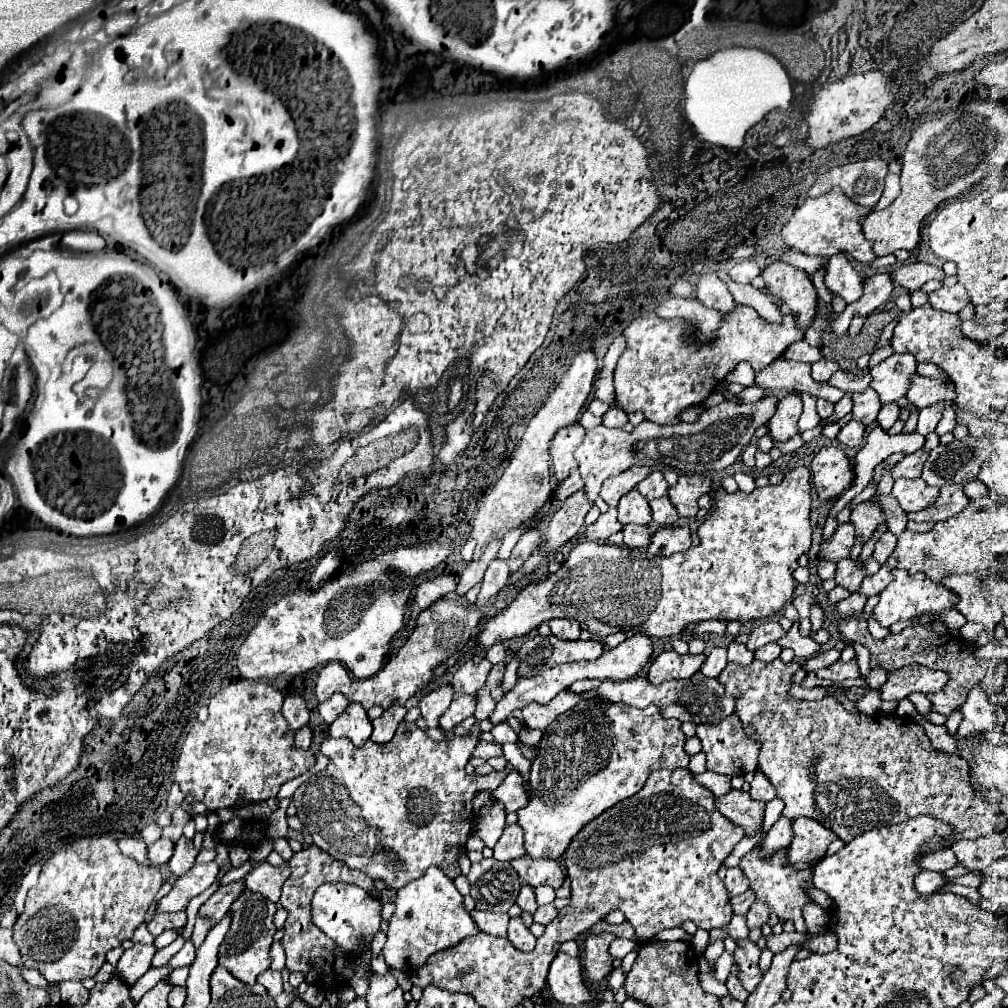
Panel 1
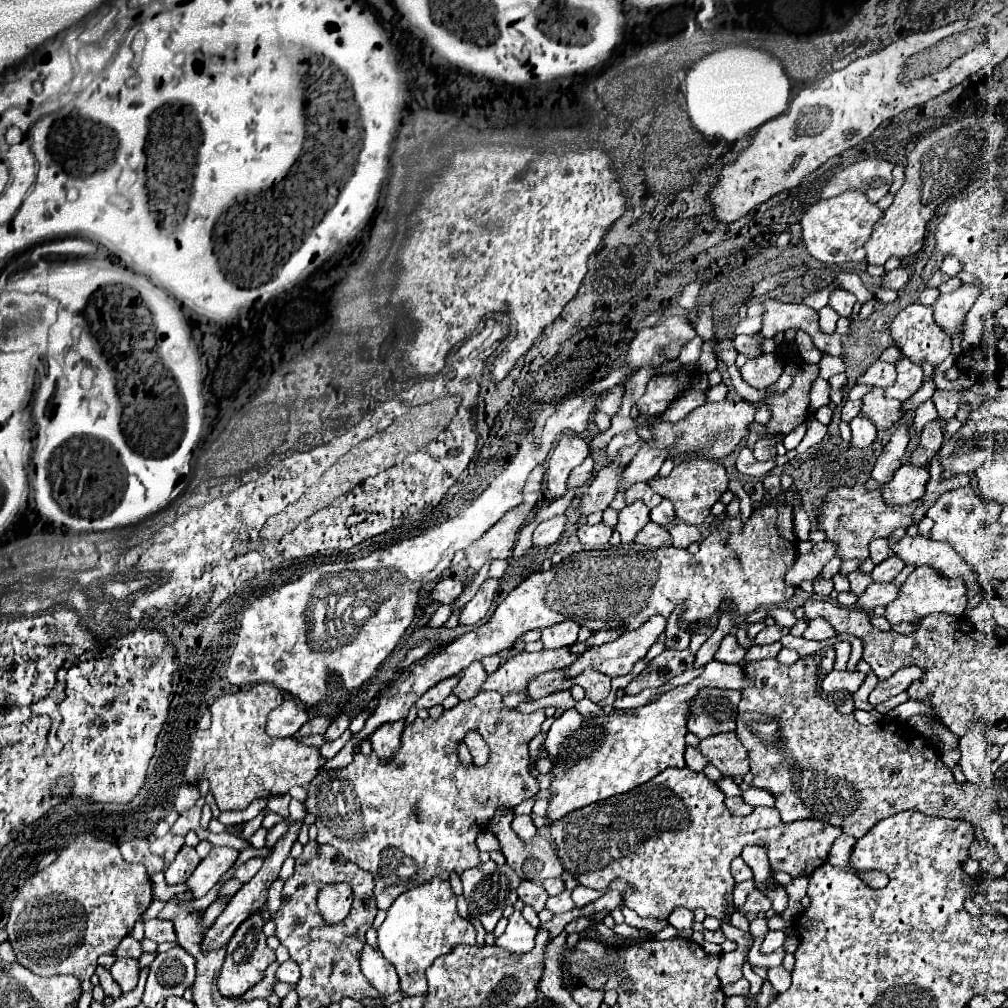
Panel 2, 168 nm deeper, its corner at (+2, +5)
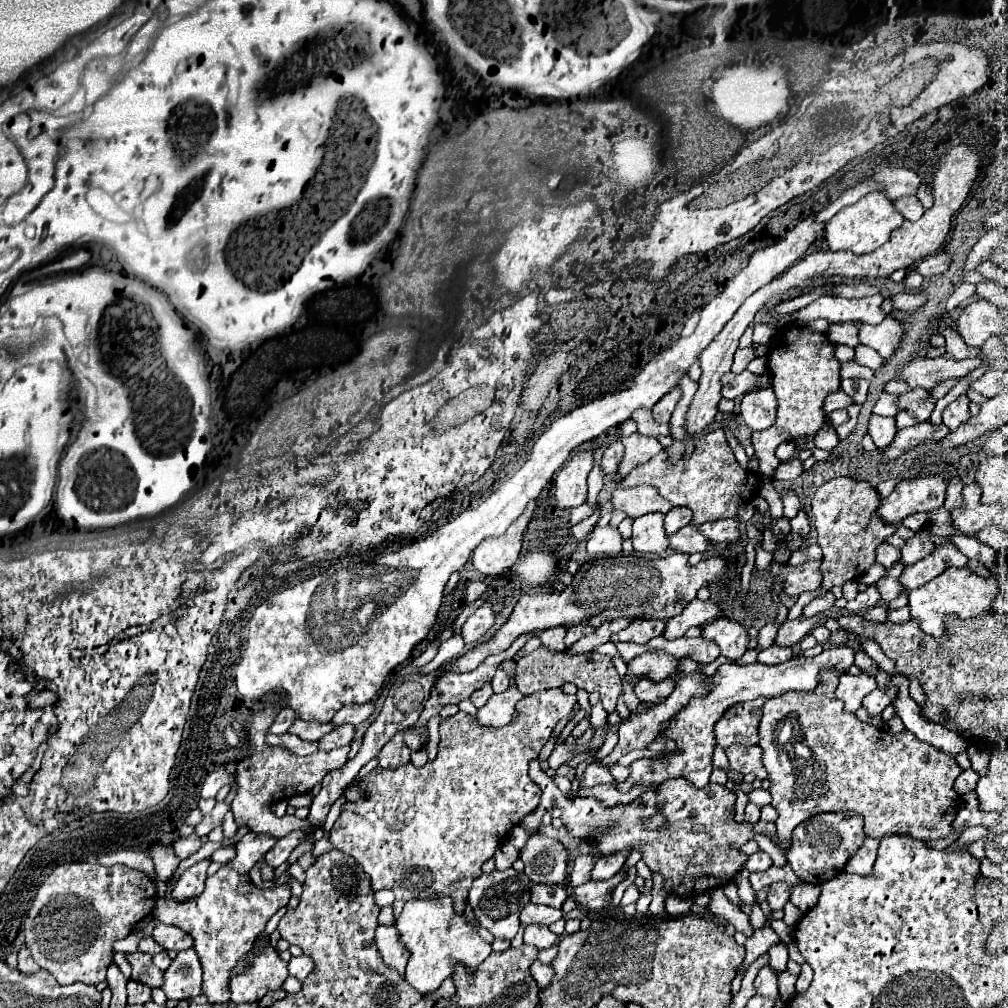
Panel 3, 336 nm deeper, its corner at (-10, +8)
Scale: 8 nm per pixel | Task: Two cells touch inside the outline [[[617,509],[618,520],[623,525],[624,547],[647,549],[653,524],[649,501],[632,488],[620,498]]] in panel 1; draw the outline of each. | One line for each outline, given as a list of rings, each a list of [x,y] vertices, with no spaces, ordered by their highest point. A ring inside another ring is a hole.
[[[636,488],[624,494],[617,505],[618,520],[622,525],[637,524],[652,526],[652,512],[649,501]]]
[[[623,525],[624,547],[647,549],[647,546],[650,544],[651,531],[652,528],[649,525]]]

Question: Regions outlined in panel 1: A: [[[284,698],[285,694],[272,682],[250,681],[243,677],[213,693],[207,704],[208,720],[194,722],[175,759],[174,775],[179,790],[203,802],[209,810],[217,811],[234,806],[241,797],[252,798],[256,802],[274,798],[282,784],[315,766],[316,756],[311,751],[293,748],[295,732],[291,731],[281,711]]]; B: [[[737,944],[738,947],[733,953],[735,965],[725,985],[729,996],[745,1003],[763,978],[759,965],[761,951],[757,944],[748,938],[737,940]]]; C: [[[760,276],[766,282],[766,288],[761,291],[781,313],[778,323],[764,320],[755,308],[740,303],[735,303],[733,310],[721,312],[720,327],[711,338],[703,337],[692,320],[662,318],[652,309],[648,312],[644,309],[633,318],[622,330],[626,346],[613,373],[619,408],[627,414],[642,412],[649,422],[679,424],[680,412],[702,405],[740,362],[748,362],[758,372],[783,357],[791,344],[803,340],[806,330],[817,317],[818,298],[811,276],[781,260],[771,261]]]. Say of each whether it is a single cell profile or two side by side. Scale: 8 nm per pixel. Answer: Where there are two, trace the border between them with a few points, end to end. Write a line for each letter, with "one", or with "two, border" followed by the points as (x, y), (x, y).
A: one
B: two, border (735, 967), (740, 981), (748, 995)
C: one

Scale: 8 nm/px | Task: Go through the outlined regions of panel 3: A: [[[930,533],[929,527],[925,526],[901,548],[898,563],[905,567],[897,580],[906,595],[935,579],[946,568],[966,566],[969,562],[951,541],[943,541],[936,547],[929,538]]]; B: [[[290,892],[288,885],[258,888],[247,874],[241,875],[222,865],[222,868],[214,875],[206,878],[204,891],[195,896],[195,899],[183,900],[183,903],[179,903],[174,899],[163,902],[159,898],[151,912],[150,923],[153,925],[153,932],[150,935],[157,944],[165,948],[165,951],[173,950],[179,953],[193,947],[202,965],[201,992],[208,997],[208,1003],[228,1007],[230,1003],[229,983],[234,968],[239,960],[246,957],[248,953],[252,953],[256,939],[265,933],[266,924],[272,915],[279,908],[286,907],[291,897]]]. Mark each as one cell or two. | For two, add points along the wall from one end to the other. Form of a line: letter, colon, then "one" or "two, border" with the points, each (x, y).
A: two, border (935, 546), (929, 555), (905, 567)
B: two, border (151, 915), (153, 914), (163, 923), (175, 925), (183, 929), (192, 939), (193, 946)

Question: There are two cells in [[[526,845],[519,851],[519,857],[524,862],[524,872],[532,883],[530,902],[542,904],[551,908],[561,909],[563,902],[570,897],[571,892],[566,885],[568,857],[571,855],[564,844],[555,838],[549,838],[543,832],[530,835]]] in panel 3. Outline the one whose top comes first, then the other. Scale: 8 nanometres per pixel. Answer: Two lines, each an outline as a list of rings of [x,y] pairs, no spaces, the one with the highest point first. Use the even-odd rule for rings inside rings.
[[[539,831],[530,835],[527,841],[519,851],[519,857],[524,862],[524,872],[531,883],[566,883],[568,877],[566,867],[571,854],[564,844]]]
[[[566,883],[536,884],[531,885],[530,902],[542,904],[551,908],[561,909],[563,902],[571,895]]]

